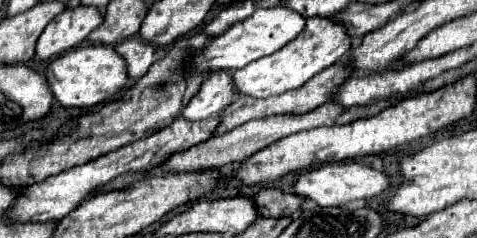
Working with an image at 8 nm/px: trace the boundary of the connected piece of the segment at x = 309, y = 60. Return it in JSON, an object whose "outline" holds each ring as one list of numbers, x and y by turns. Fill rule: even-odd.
{"outline":[[312,16,306,20,306,28,302,30,302,34,294,38,290,44,286,44,284,48,276,50,270,56,250,62,242,70,236,70,232,74,236,90,240,94,250,92,248,96,254,96,254,98,268,98,292,88,300,88,314,74,342,60,346,52,350,52,350,48,352,48,352,38,342,22,334,22,332,18,324,18,324,16]]}

